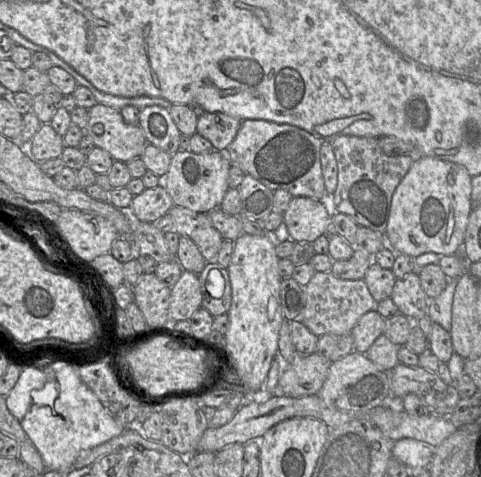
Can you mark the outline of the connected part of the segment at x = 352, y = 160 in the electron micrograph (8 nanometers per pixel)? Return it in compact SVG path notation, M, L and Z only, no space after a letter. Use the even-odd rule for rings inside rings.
M340 134L324 139L330 139L338 166L333 199L336 211L351 216L359 226L385 234L393 193L412 166L414 156L389 156L381 150L376 137Z

